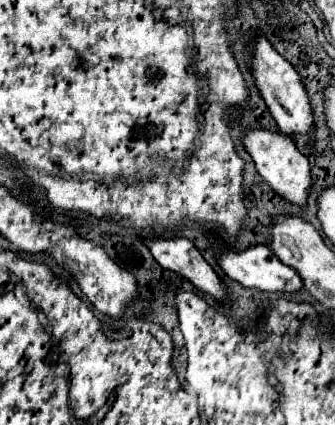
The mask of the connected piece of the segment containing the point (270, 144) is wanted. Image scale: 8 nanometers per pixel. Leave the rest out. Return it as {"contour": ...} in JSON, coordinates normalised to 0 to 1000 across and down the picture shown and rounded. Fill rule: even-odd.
{"contour":[[[761,301],[761,306],[731,311],[725,344],[749,362],[767,405],[803,428],[803,438],[833,461],[845,461],[851,471],[863,471],[887,485],[910,485],[922,438],[928,438],[928,405],[922,405],[916,372],[887,353],[869,320],[857,320],[845,311],[809,311],[809,306],[791,306],[791,301]]]}

